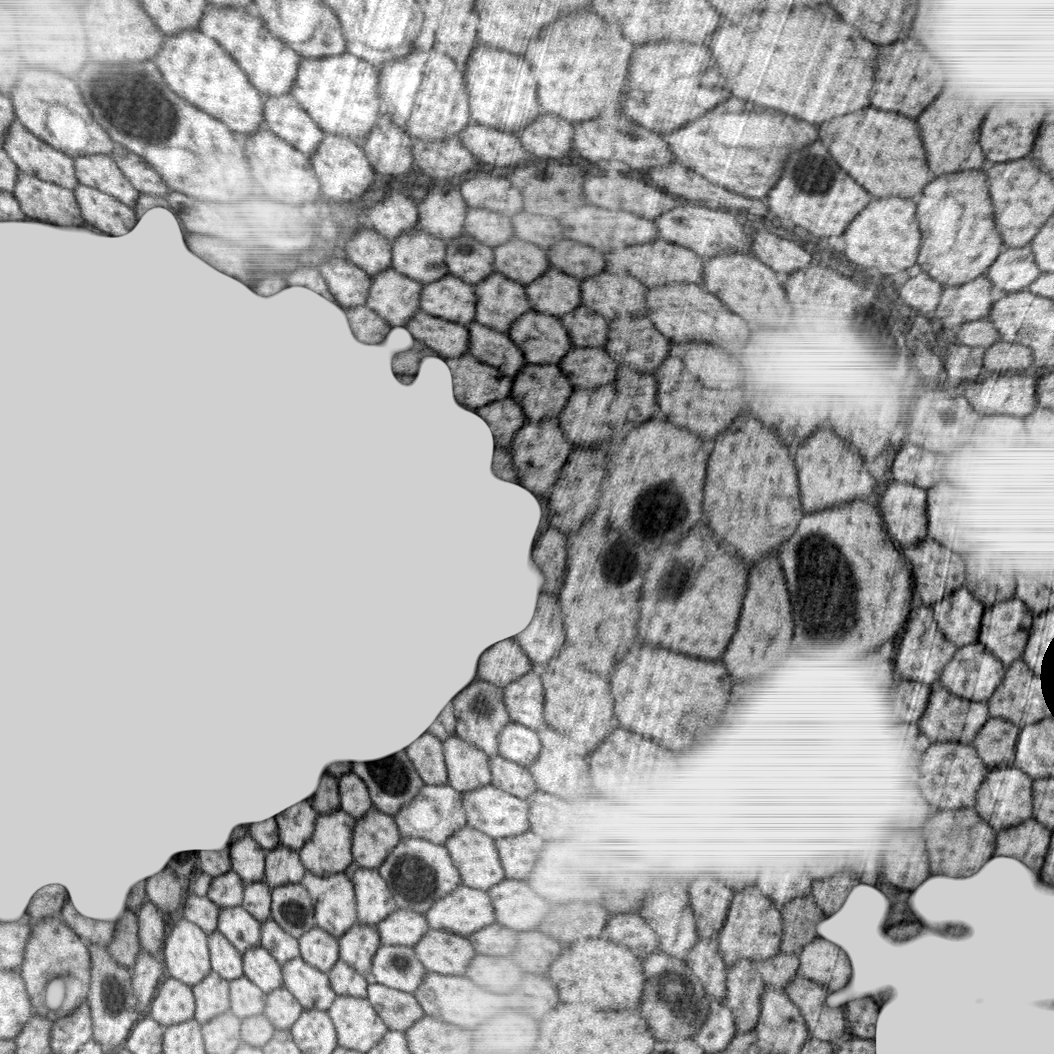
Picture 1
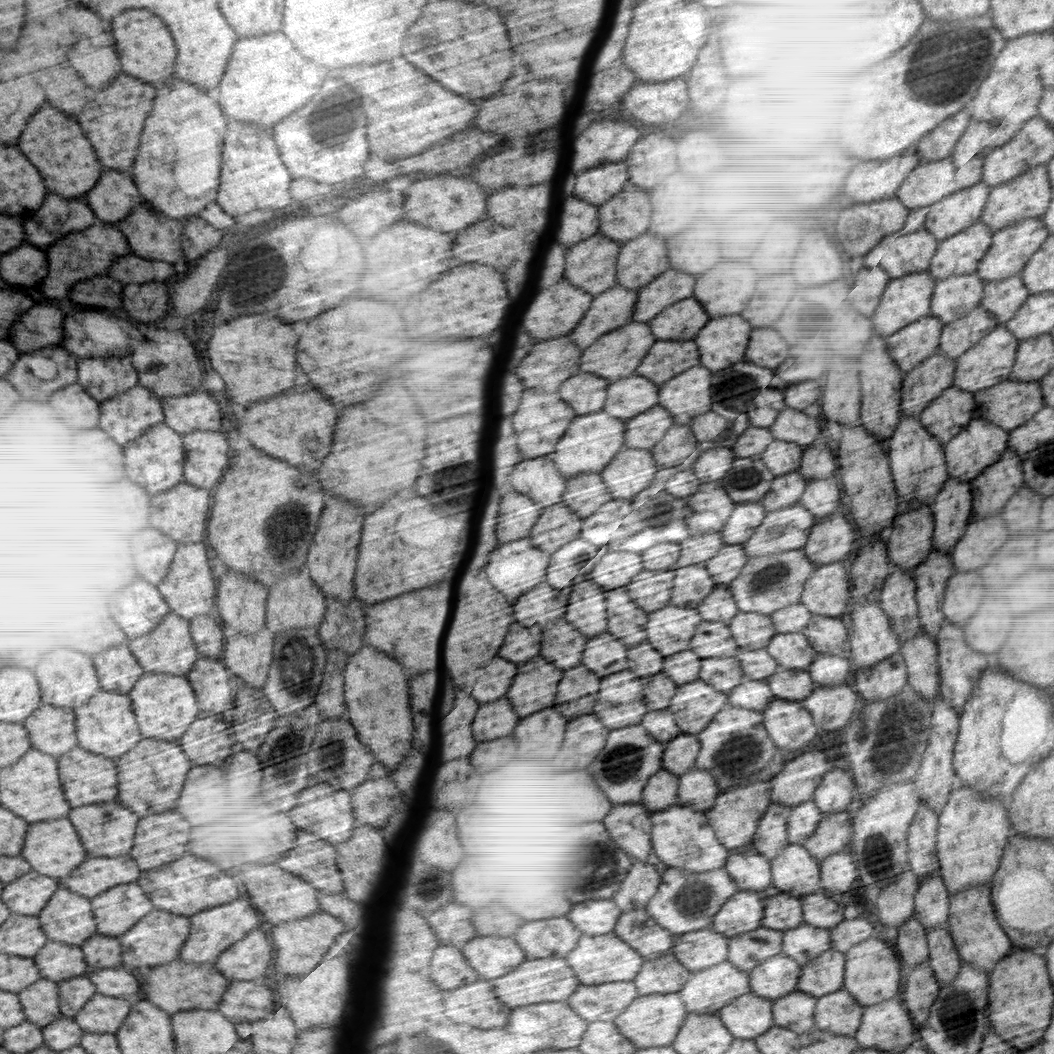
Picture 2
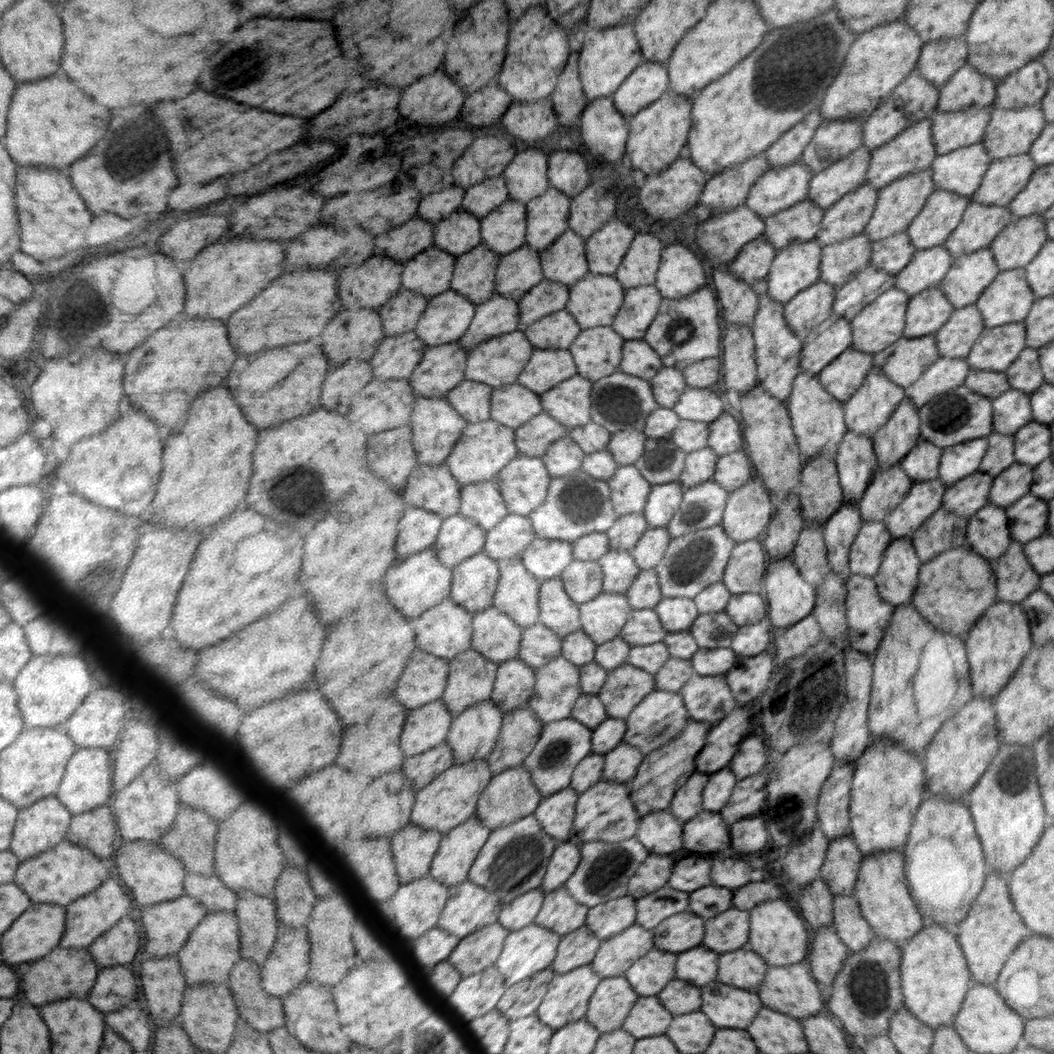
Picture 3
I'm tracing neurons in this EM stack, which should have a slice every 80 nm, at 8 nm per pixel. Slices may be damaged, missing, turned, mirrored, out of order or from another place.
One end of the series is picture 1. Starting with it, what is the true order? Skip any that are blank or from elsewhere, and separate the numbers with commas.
1, 2, 3

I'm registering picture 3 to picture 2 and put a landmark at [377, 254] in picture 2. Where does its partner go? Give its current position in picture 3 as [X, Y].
[196, 282]

